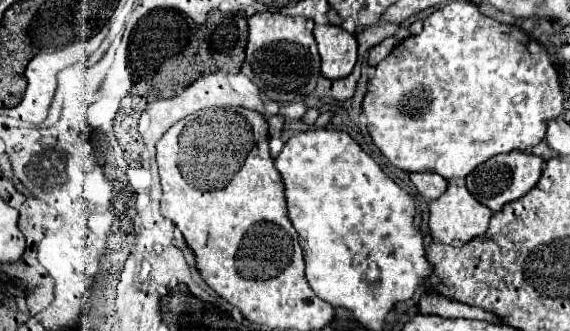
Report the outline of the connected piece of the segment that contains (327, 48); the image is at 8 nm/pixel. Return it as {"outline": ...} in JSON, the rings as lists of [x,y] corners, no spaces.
{"outline":[[[315,24],[313,36],[317,36],[317,46],[319,46],[319,54],[321,54],[321,74],[329,80],[349,76],[349,72],[353,70],[353,66],[357,62],[357,40],[355,40],[355,36],[349,34],[345,28],[333,26],[333,24]]]}

